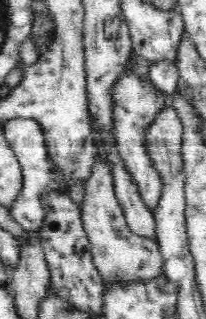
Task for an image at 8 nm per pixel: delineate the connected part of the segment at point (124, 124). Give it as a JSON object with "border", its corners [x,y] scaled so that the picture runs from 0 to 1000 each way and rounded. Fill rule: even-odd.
{"border":[[[641,169],[607,201],[607,219],[587,232],[587,245],[549,263],[539,276],[549,292],[549,398],[553,445],[587,486],[602,524],[621,533],[631,558],[650,564],[650,577],[670,589],[670,608],[684,611],[689,633],[709,652],[743,668],[757,665],[762,639],[777,639],[786,596],[786,564],[767,552],[767,536],[748,533],[723,486],[709,483],[699,461],[699,429],[723,389],[743,386],[757,357],[782,345],[796,326],[796,301],[806,288],[786,288],[772,276],[733,260],[733,248],[680,245],[650,232],[641,201]]]}

